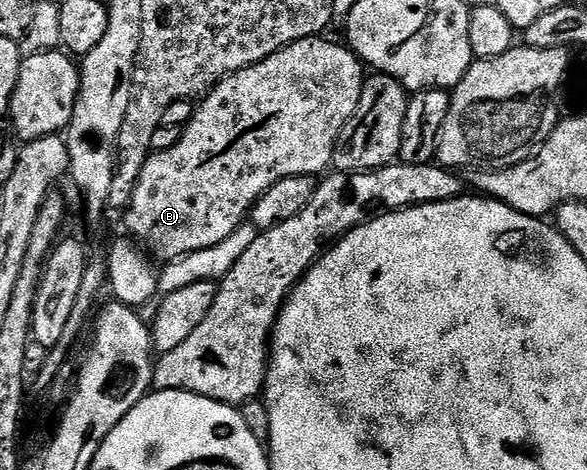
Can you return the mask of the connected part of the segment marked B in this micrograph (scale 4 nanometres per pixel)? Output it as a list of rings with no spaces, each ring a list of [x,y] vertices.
[[[327,37],[302,39],[283,47],[269,57],[265,57],[265,61],[255,63],[252,67],[246,67],[237,73],[225,76],[220,79],[219,84],[202,96],[201,102],[195,108],[193,117],[187,122],[187,126],[183,128],[177,145],[173,145],[173,149],[156,151],[148,155],[145,165],[141,169],[141,177],[137,177],[137,189],[133,189],[131,206],[125,212],[125,220],[127,219],[128,229],[132,231],[130,234],[156,260],[170,261],[180,259],[189,253],[197,253],[197,249],[209,249],[209,245],[218,245],[221,241],[225,241],[225,237],[229,237],[229,233],[233,233],[233,229],[237,229],[244,223],[248,218],[252,205],[270,187],[277,185],[277,181],[285,181],[285,177],[297,177],[298,175],[319,177],[332,166],[335,147],[339,144],[341,133],[348,121],[353,117],[353,113],[357,109],[357,101],[361,101],[361,89],[365,78],[365,67],[359,56],[350,47],[342,42],[339,43],[330,43]]]

